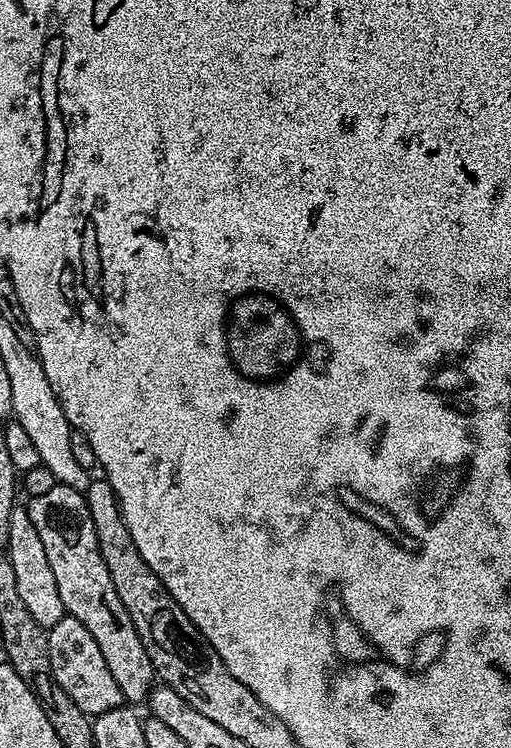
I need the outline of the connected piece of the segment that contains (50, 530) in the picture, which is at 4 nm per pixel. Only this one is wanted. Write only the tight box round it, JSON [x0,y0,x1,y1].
[26,483,154,706]

